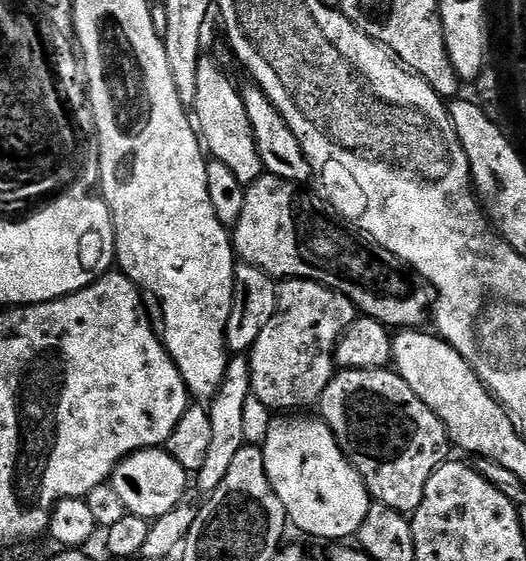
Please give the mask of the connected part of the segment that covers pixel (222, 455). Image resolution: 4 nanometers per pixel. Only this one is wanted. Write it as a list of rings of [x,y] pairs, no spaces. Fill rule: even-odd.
[[[242,356],[231,357],[226,364],[224,380],[208,406],[212,420],[212,444],[208,447],[204,468],[196,471],[198,486],[203,490],[203,495],[208,496],[216,488],[220,488],[220,480],[224,480],[224,476],[228,473],[228,464],[232,464],[236,452],[240,452],[240,448],[247,445],[246,398],[250,397],[250,363]]]

